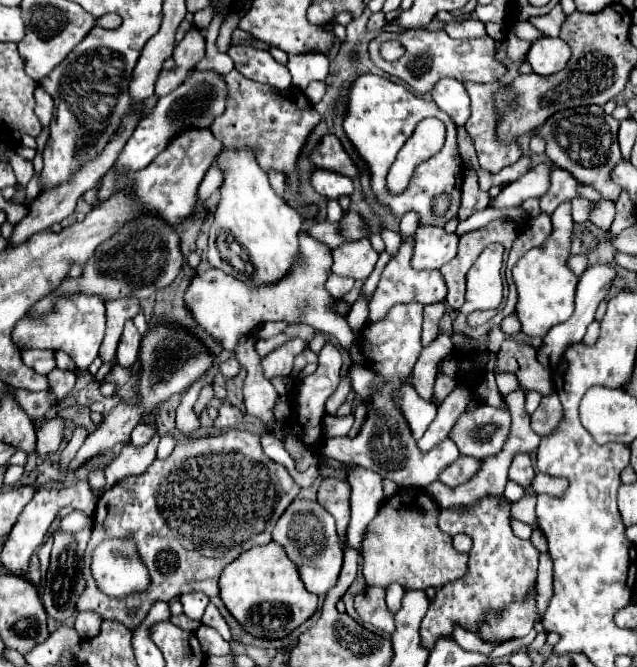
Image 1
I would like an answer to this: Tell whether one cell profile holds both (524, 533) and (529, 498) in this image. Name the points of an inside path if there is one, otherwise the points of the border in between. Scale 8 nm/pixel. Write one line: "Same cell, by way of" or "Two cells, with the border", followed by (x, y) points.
Two cells, with the border (511, 514), (512, 517), (514, 517), (514, 519), (517, 519), (522, 523), (526, 523), (526, 525), (530, 525), (530, 527), (532, 527), (533, 530)

